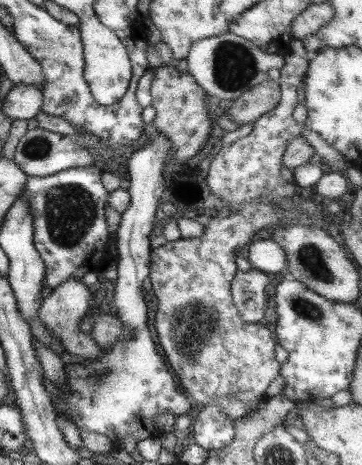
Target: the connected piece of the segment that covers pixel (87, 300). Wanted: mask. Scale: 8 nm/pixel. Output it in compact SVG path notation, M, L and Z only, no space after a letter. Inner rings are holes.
M70 277L66 283L60 283L56 288L53 288L49 297L42 300L37 310L38 320L54 338L58 338L63 350L68 352L73 359L93 361L99 357L101 351L97 344L79 329L79 324L89 310L91 301L92 291L88 290L80 281Z

